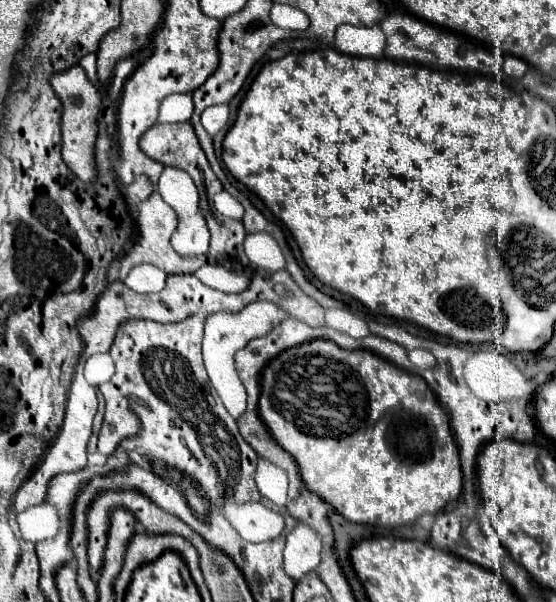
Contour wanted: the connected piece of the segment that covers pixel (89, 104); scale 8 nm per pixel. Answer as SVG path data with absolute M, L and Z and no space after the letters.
M71 66L65 72L57 72L51 76L51 86L57 98L63 104L61 112L61 152L63 162L79 176L83 182L95 180L95 160L93 160L93 144L97 136L97 114L101 110L101 92L89 82L85 70L81 66Z

